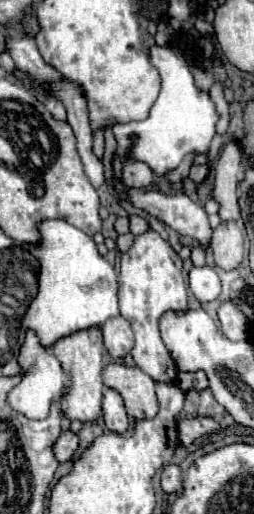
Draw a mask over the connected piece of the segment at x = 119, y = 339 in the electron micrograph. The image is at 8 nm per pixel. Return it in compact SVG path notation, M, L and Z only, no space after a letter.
M112 317L106 323L102 323L102 335L104 335L104 347L114 359L126 357L134 347L134 333L130 323L124 317Z

